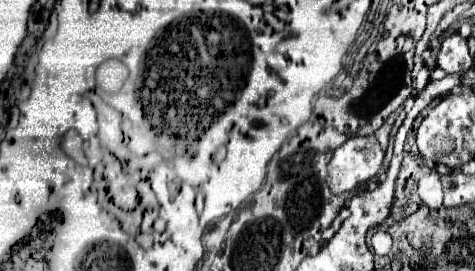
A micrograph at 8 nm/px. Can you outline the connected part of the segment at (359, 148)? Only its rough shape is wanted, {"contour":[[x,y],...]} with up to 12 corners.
{"contour":[[375,135],[345,141],[327,165],[335,195],[371,179],[383,163]]}

